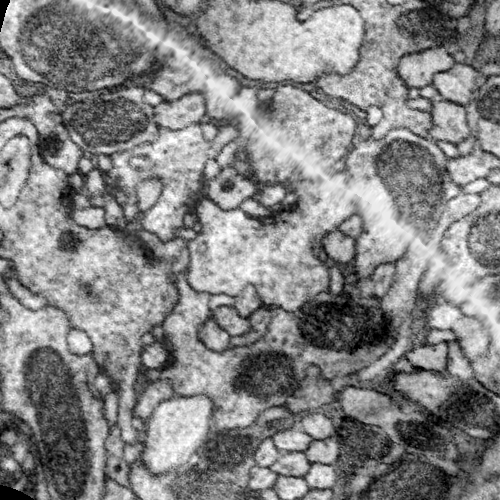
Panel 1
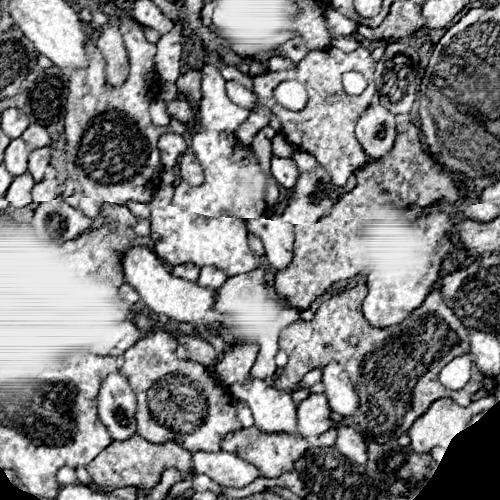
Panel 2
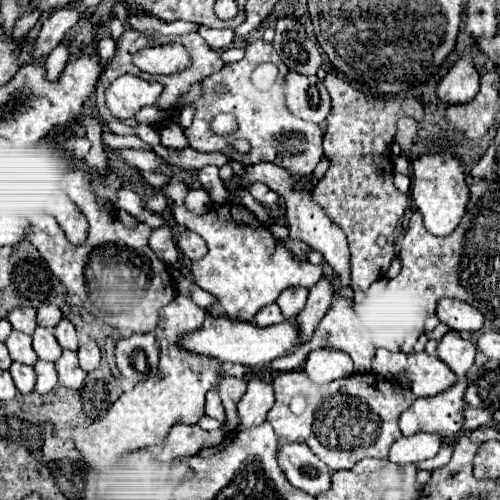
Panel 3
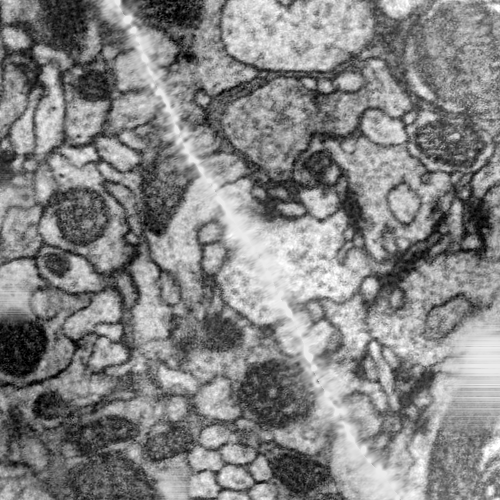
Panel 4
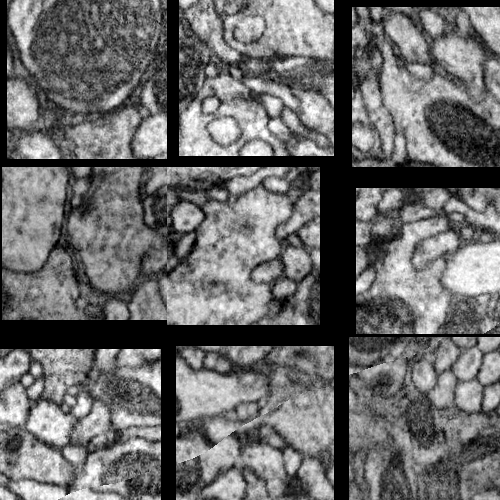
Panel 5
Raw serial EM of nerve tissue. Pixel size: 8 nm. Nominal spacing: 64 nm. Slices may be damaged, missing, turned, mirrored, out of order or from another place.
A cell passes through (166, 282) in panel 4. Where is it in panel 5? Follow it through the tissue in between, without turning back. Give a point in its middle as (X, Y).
(247, 412)

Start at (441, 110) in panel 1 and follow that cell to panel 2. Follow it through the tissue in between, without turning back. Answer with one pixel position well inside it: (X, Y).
(273, 411)

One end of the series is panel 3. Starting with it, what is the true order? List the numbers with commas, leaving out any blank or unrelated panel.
3, 2, 5, 4, 1

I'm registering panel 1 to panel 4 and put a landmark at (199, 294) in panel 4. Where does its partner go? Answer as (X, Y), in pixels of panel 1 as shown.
(350, 287)

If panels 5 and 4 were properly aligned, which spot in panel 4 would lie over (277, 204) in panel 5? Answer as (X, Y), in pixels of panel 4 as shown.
(349, 291)

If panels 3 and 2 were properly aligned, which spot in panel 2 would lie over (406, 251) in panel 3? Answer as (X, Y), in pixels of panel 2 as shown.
(334, 307)

